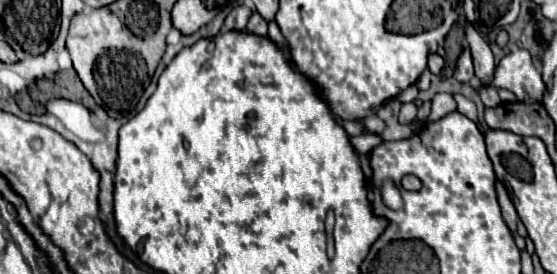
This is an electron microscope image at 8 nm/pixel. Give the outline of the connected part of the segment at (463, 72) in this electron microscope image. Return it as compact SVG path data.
M465 45L463 53L459 55L457 65L455 65L455 79L461 81L461 83L471 83L473 77L475 77L475 73L473 73L473 59L471 59L471 53L469 53L469 49Z

